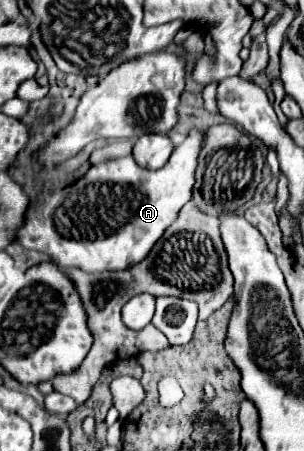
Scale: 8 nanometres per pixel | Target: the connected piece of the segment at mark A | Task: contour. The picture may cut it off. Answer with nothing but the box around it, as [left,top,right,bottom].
[16,130,202,272]

